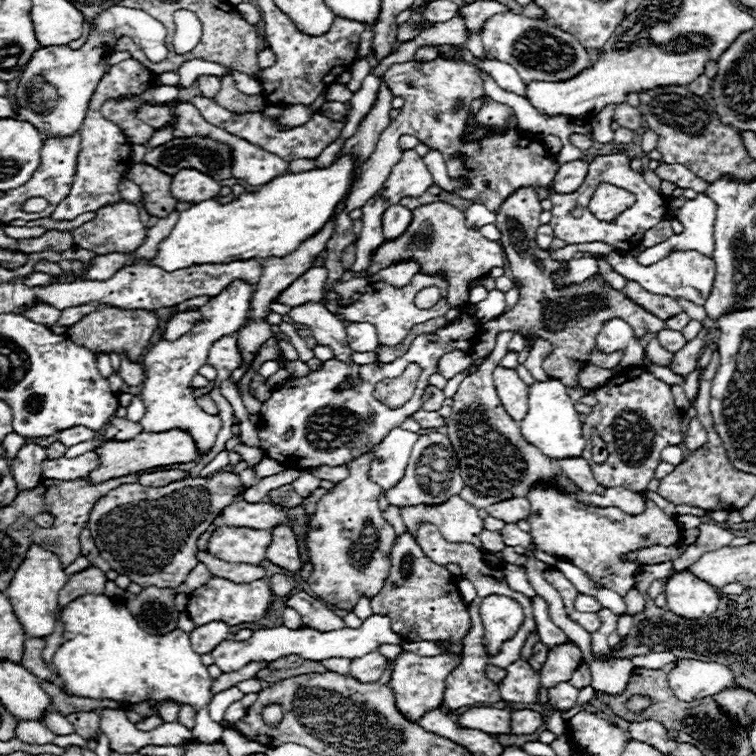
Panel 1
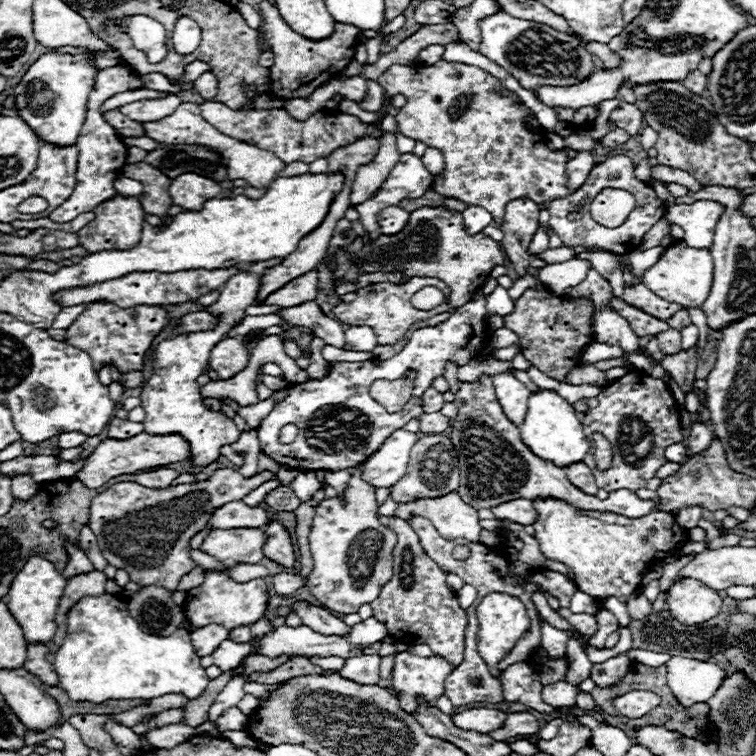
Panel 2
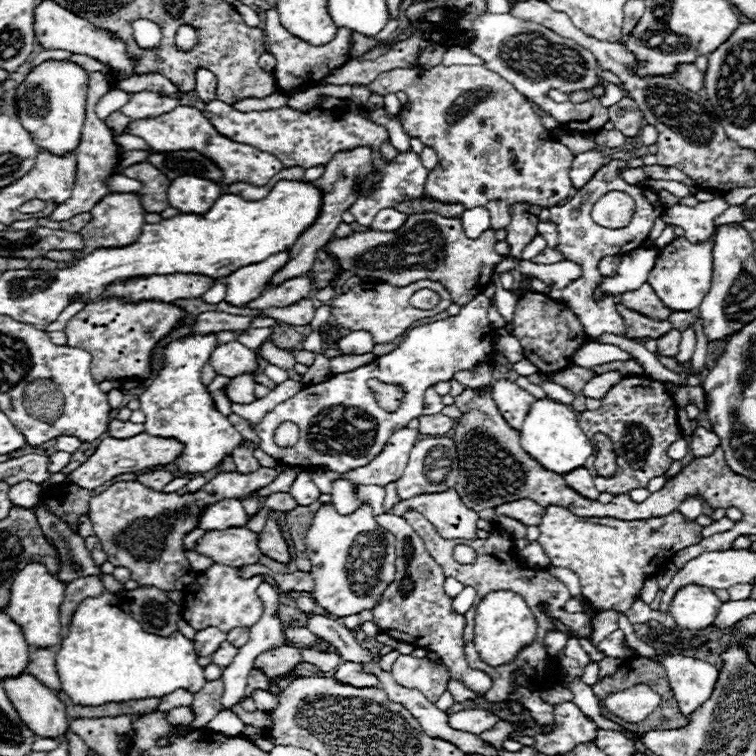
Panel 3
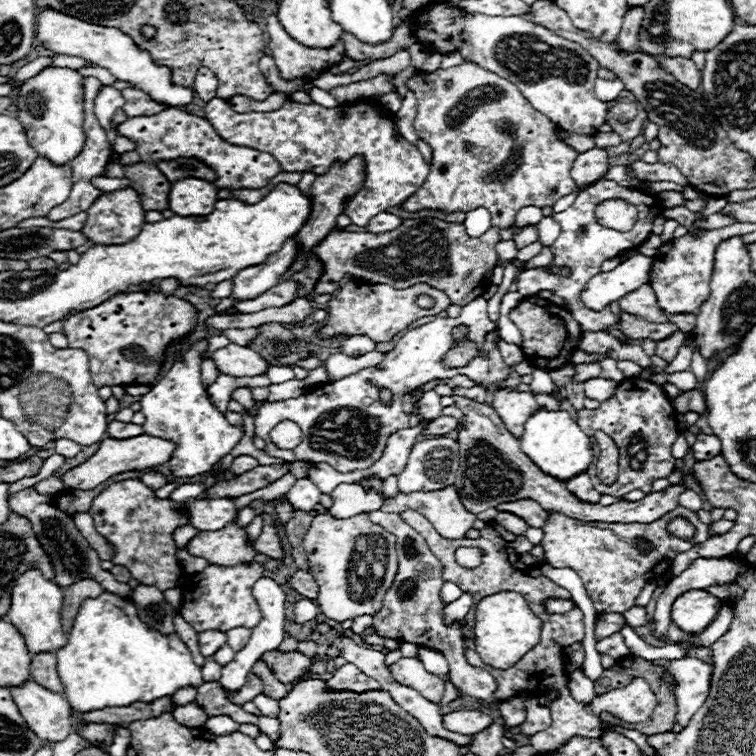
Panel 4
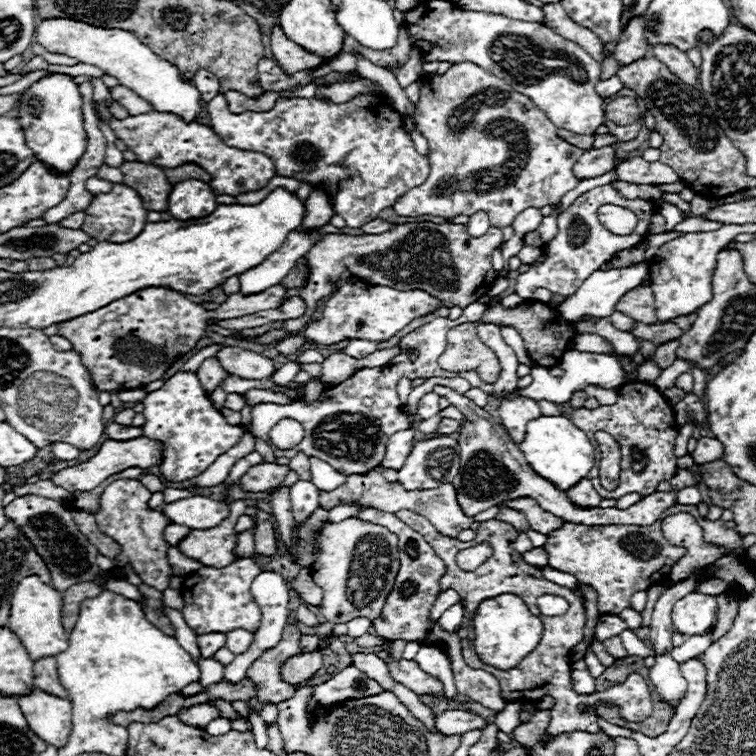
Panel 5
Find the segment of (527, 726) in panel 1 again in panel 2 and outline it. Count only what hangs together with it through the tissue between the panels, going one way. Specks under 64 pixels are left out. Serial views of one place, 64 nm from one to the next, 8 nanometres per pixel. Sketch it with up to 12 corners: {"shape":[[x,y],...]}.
{"shape":[[508,714],[504,728],[488,732],[496,742],[538,732],[532,714]]}

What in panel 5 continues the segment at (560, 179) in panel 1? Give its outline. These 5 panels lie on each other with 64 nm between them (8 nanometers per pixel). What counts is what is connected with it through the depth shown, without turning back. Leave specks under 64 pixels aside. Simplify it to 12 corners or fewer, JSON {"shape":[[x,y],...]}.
{"shape":[[614,146],[586,150],[574,166],[576,176],[596,178],[616,166]]}

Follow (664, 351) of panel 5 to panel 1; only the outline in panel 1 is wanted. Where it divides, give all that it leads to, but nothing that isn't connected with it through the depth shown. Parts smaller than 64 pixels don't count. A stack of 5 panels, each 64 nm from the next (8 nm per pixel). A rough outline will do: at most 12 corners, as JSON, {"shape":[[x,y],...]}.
{"shape":[[660,330],[658,342],[668,352],[686,344],[678,330]]}

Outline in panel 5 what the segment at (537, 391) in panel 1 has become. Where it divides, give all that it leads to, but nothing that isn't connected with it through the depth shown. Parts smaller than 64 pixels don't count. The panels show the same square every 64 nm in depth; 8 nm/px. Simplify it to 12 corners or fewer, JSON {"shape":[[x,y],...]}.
{"shape":[[564,416],[528,422],[520,450],[562,492],[596,460]]}

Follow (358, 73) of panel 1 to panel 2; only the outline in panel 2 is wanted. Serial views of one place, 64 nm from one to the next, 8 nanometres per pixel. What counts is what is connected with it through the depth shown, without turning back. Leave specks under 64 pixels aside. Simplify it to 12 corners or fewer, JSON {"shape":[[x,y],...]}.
{"shape":[[356,76],[334,84],[336,92],[360,102],[366,96],[366,82]]}

